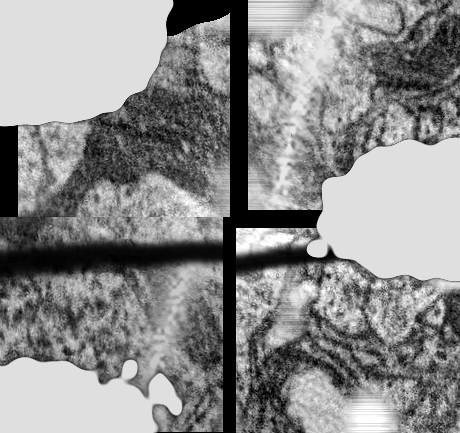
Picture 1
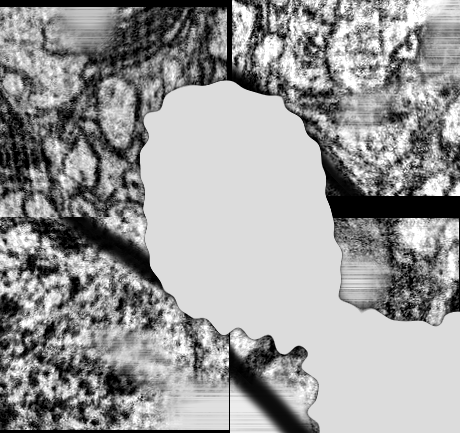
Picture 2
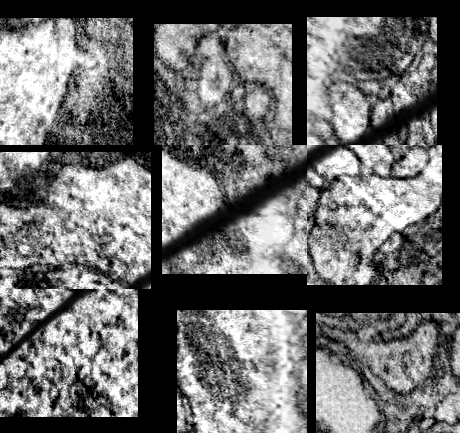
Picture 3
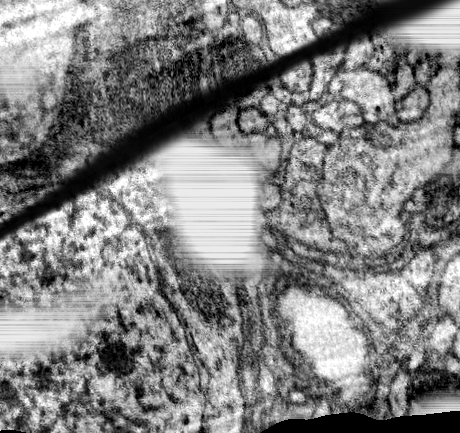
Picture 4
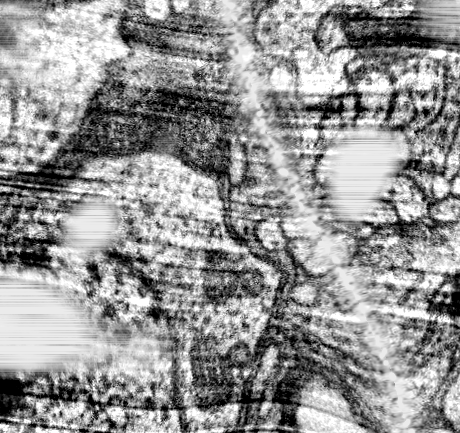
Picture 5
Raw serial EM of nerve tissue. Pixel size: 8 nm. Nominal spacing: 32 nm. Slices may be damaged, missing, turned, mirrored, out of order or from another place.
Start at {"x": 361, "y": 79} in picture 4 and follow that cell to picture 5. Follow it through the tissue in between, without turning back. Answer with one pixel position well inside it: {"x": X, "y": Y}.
{"x": 400, "y": 192}

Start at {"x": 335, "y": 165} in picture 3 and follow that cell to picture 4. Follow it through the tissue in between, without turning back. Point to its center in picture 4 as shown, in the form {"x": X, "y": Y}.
{"x": 336, "y": 116}

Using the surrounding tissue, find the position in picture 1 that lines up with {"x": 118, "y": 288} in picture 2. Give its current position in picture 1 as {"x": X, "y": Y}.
{"x": 77, "y": 326}

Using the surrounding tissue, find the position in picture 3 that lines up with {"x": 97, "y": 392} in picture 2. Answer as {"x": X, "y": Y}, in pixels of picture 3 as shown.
{"x": 69, "y": 411}

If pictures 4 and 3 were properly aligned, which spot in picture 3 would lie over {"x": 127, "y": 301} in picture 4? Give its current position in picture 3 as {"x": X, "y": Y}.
{"x": 104, "y": 350}

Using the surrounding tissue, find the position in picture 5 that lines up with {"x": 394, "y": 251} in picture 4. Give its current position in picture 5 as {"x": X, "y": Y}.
{"x": 406, "y": 350}

